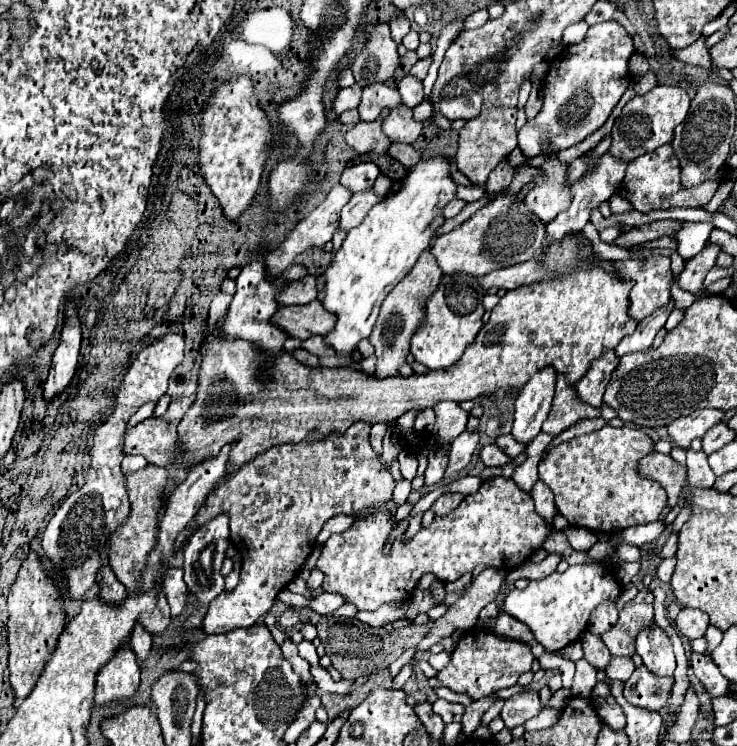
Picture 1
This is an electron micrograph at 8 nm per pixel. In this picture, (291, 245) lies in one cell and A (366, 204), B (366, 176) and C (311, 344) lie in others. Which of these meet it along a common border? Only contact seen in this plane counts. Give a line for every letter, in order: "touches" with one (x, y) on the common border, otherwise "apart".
A: touches (341, 209)
B: touches (346, 187)
C: apart

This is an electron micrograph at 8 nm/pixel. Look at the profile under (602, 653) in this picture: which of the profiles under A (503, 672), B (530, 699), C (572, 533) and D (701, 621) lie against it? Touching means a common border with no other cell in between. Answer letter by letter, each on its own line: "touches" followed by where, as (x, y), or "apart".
A: apart
B: apart
C: apart
D: apart

